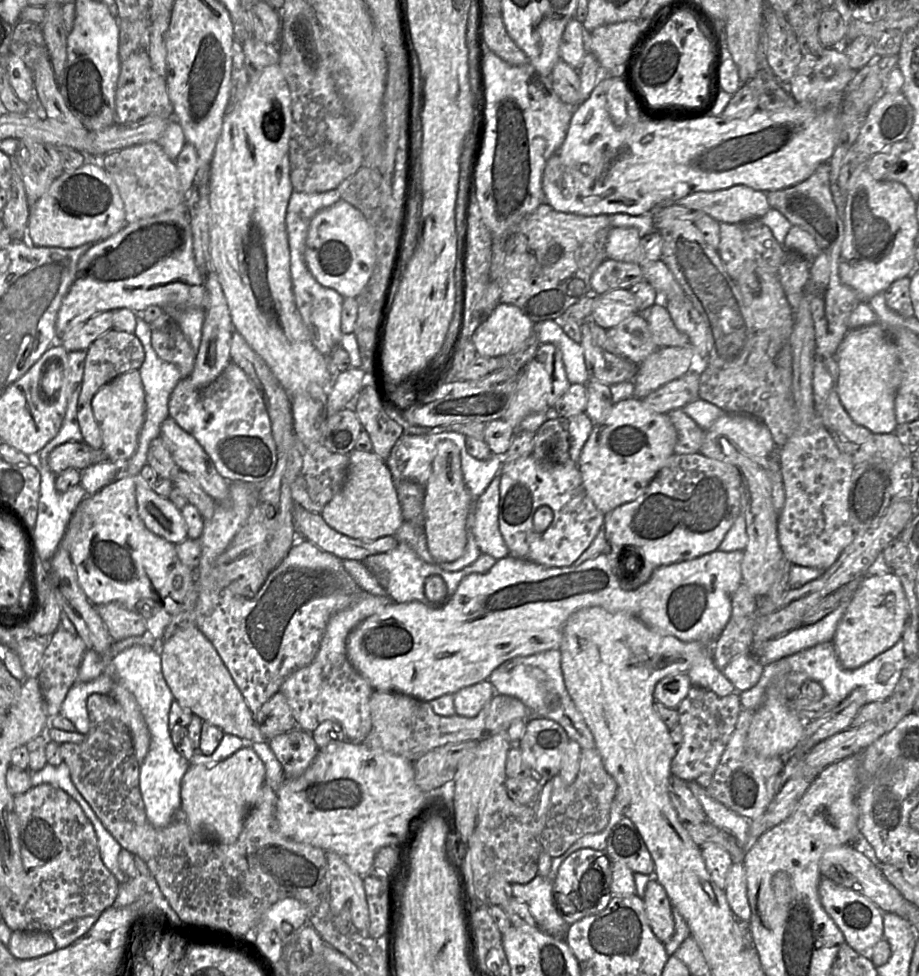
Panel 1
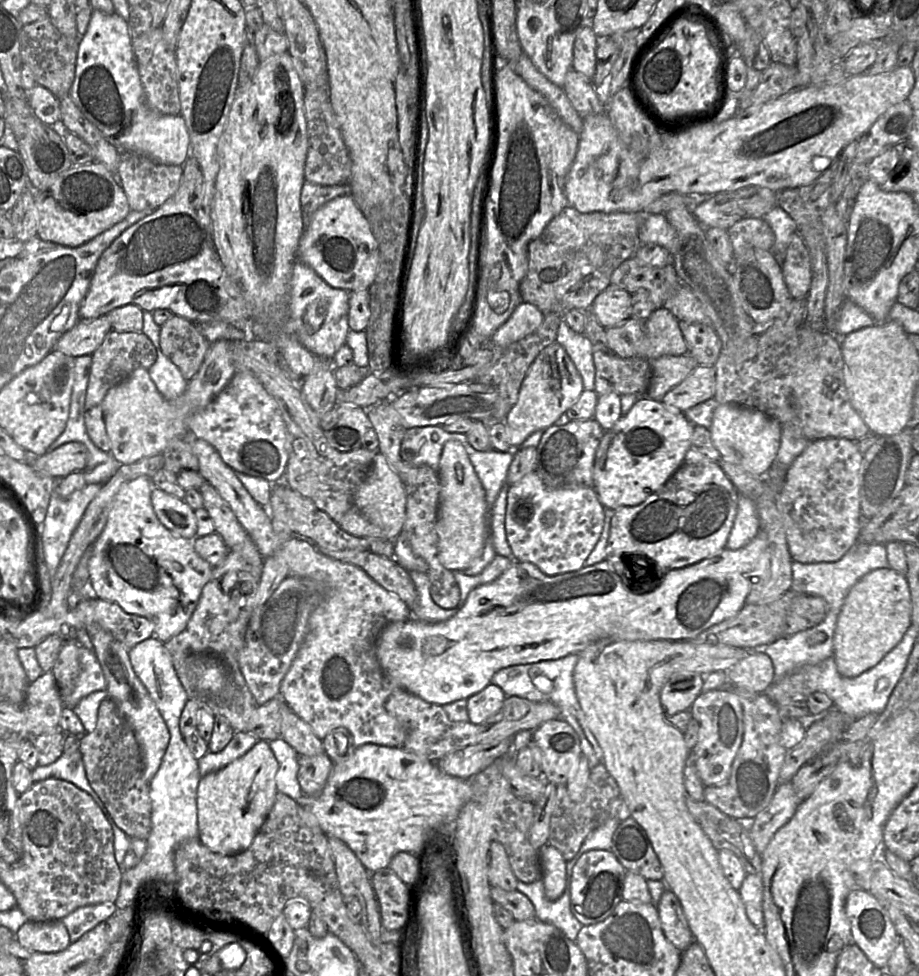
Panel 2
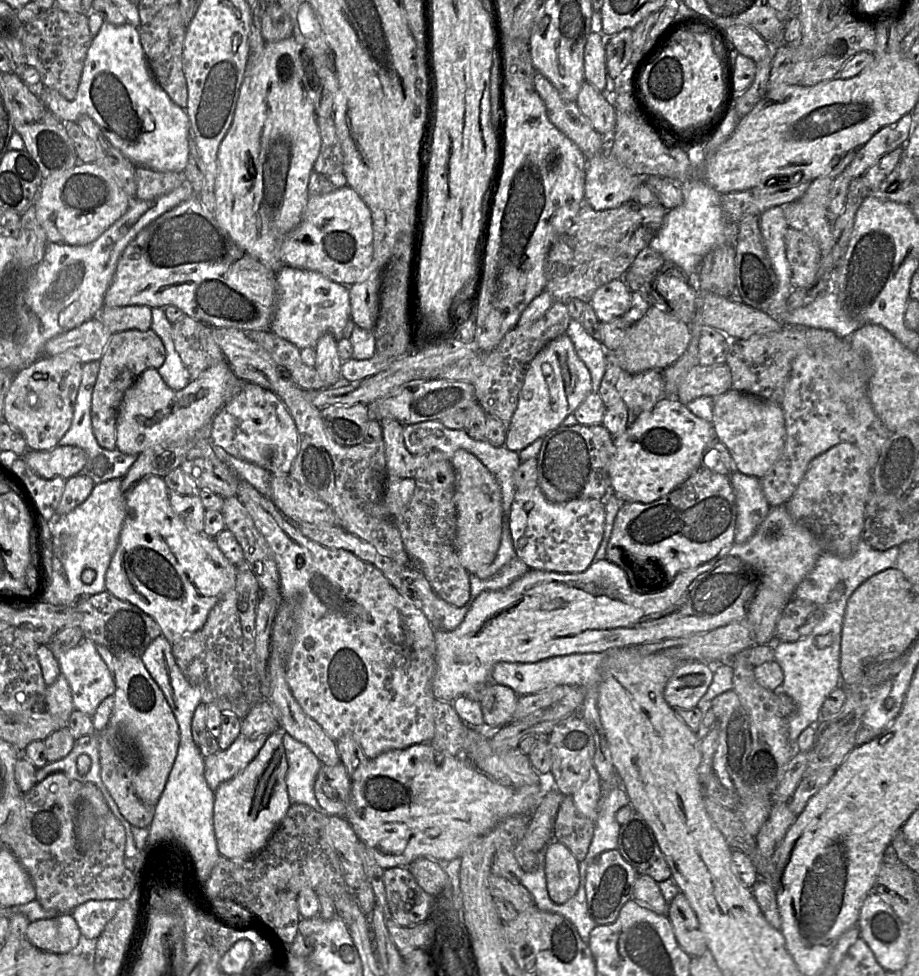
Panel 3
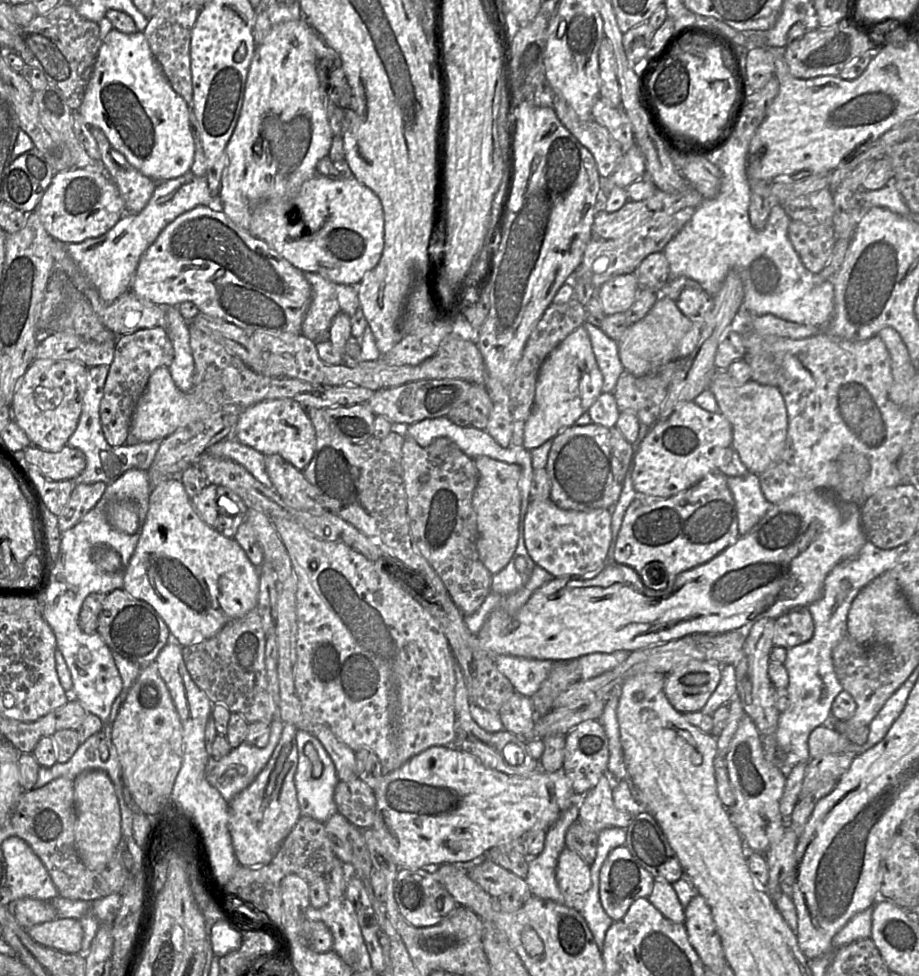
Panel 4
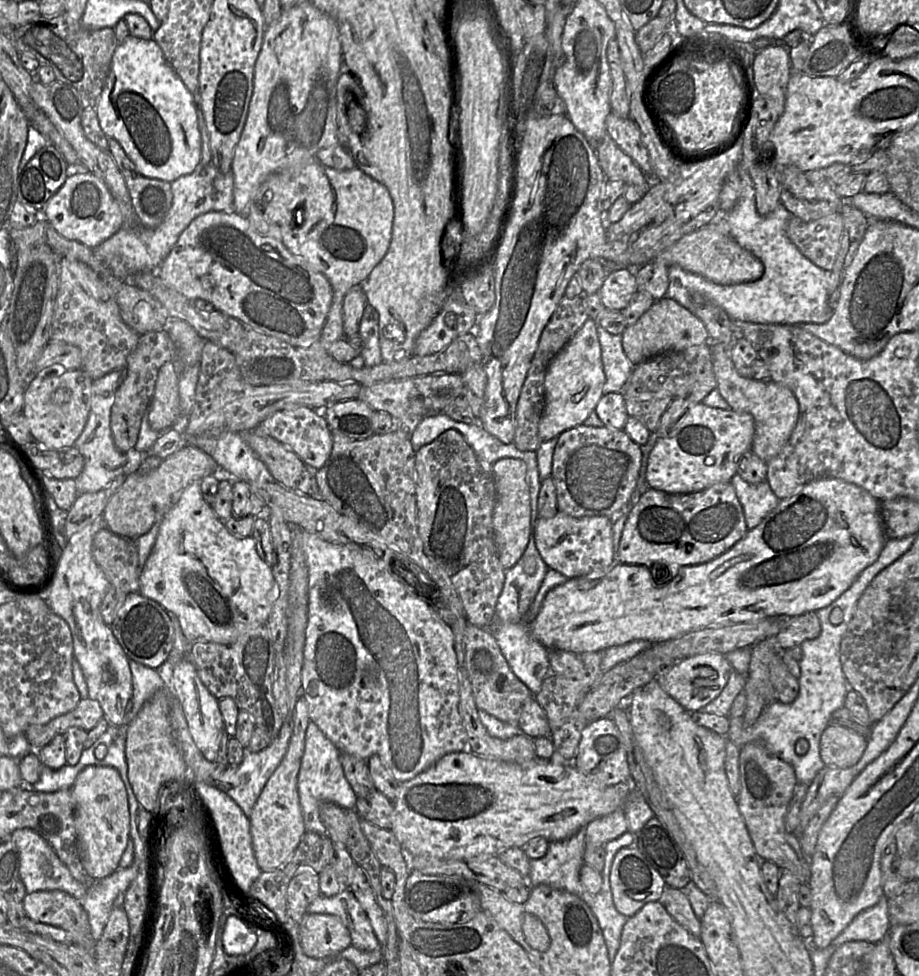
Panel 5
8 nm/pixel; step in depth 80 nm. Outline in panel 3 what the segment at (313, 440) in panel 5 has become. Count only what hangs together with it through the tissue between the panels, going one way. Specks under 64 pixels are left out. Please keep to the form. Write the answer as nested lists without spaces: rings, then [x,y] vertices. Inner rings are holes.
[[[247,382],[243,389],[226,401],[210,421],[210,439],[215,446],[226,453],[254,463],[268,470],[272,475],[288,474],[299,451],[299,435],[292,415],[273,392],[262,386]]]

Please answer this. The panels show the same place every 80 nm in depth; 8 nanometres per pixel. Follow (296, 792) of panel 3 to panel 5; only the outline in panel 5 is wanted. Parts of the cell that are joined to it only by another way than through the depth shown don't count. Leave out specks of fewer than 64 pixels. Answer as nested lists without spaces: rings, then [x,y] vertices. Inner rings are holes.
[[[310,722],[306,730],[304,754],[298,775],[299,799],[306,831],[314,832],[323,836],[328,835],[327,828],[320,815],[320,806],[323,802],[332,802],[342,808],[354,809],[357,799],[361,797],[352,789],[344,775],[340,754],[341,751],[324,735],[319,727]]]

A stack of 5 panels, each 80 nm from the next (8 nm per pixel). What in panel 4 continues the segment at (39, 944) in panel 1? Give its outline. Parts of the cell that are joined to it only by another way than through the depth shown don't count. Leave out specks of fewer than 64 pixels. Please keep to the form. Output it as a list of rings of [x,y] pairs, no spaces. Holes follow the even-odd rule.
[[[57,918],[25,930],[42,946],[68,954],[81,951],[83,928],[80,919]]]

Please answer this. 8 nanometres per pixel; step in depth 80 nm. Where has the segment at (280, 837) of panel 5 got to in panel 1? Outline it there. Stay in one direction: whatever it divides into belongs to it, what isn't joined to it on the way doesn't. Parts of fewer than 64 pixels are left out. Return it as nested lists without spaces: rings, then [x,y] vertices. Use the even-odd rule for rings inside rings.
[[[244,747],[214,765],[191,764],[182,780],[181,809],[191,829],[203,839],[233,844],[238,840],[265,783],[265,764],[252,748]]]

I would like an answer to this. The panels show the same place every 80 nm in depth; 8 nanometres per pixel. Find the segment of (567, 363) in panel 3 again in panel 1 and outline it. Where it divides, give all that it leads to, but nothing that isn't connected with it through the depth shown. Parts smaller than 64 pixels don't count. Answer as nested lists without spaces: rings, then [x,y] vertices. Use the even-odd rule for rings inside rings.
[[[542,343],[534,358],[521,371],[511,405],[503,420],[516,430],[527,416],[548,412],[555,402],[568,391],[570,386],[571,383],[566,375],[561,350],[555,344]]]

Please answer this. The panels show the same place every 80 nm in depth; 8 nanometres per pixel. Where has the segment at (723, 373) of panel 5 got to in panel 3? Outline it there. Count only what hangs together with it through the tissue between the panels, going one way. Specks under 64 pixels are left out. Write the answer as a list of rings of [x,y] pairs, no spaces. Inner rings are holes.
[[[731,389],[713,399],[712,424],[716,439],[729,450],[737,472],[760,480],[774,466],[785,445],[782,406]]]

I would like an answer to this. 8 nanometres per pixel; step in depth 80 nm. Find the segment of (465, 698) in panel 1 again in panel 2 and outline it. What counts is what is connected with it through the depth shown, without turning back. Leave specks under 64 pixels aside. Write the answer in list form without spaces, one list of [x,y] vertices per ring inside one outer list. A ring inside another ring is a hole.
[[[490,683],[482,691],[467,699],[467,711],[472,723],[480,724],[496,714],[506,699],[503,690]]]

